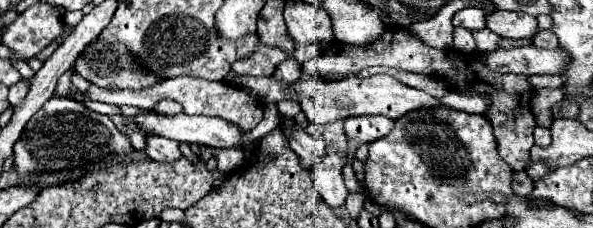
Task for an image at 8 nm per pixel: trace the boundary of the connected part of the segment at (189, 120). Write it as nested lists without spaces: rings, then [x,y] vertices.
[[[149,112],[145,116],[133,118],[143,130],[155,132],[157,136],[165,136],[177,142],[195,142],[215,148],[231,148],[245,136],[239,126],[233,122],[225,122],[223,118],[205,118],[205,116],[161,116]]]

